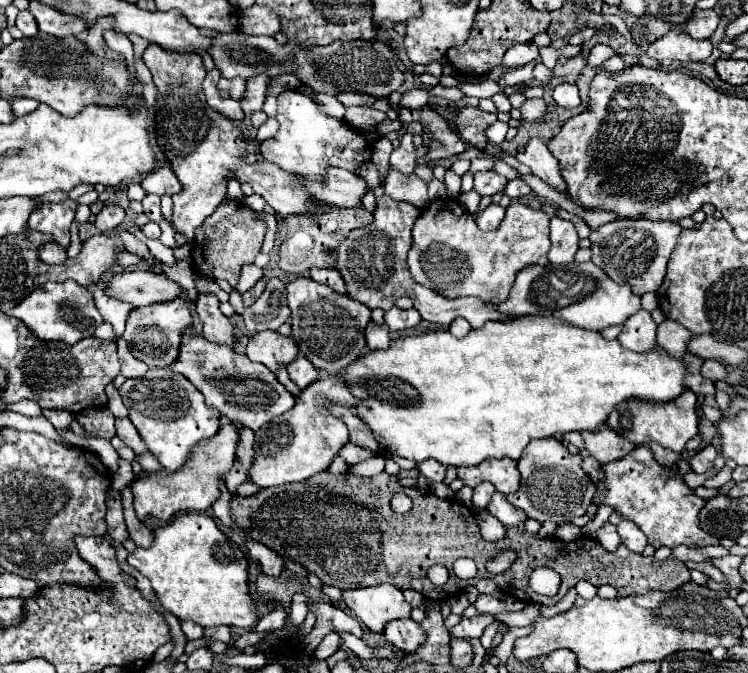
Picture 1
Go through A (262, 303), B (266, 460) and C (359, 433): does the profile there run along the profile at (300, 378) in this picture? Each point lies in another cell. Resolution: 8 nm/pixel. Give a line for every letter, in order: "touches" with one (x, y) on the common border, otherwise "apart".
A: apart
B: touches (310, 383)
C: apart

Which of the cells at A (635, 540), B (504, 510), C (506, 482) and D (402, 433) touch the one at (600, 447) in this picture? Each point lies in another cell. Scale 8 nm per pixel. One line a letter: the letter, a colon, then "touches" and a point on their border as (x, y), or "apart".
A: apart
B: apart
C: apart
D: touches (593, 432)

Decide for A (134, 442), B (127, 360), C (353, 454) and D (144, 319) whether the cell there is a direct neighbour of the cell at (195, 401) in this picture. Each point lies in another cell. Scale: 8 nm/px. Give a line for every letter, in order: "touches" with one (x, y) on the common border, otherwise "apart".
A: touches (138, 433)
B: touches (139, 377)
C: apart
D: touches (158, 367)

